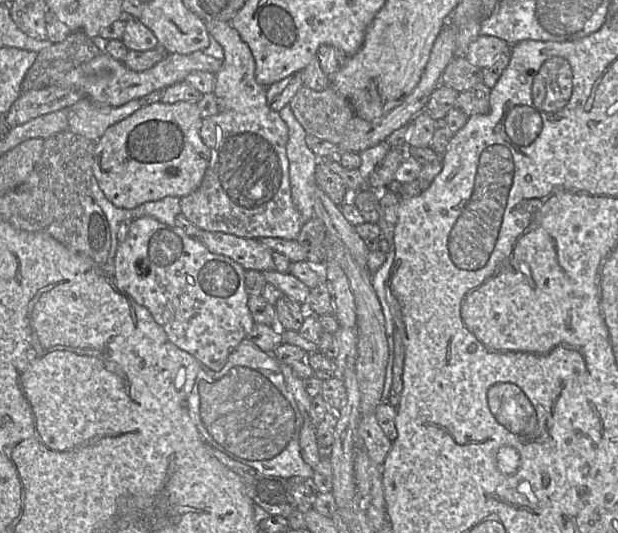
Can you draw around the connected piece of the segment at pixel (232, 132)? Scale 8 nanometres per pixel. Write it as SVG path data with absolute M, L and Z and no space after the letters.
M205 21L207 30L223 48L224 58L215 74L218 112L203 118L200 136L210 149L211 157L200 186L180 198L181 213L201 230L224 232L244 238L273 237L296 240L303 222L293 203L286 152L288 126L280 114L267 104L266 87L255 78L255 60L249 46L241 39L231 22Z

